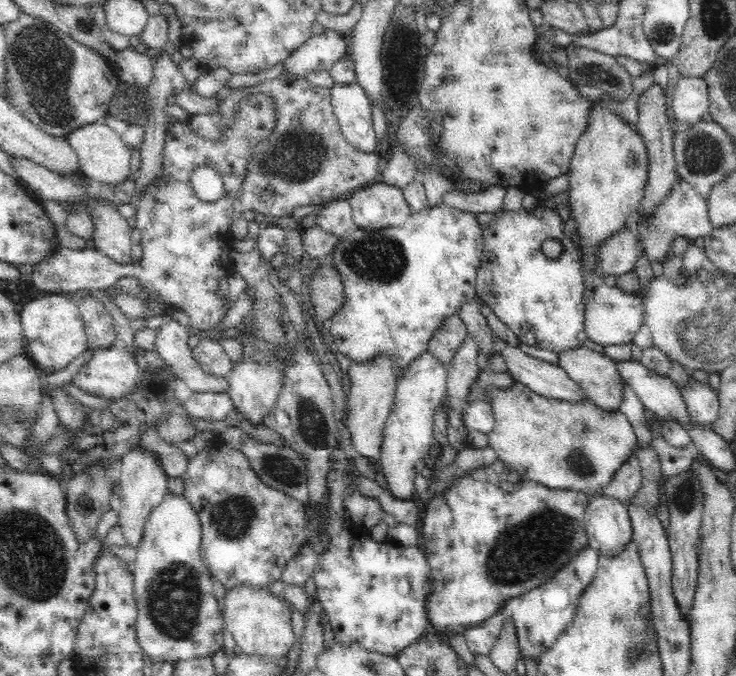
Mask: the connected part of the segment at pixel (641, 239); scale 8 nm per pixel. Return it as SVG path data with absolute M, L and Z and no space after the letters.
M678 174L669 190L670 196L666 196L655 206L652 217L640 217L636 222L636 236L640 249L650 262L666 262L672 250L672 242L678 236L693 242L700 236L708 236L715 229L709 219L707 199L699 196L682 175Z

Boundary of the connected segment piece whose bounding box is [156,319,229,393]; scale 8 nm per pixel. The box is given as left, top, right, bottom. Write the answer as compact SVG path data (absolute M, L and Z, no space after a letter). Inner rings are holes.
M167 319L156 333L156 353L162 358L164 365L168 365L172 373L188 385L192 393L228 393L227 378L207 374L193 358L188 345L190 334L184 326Z

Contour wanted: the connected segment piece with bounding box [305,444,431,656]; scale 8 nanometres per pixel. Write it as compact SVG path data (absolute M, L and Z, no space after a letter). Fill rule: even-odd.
M338 445L331 455L331 470L328 472L328 487L330 487L330 500L328 508L317 512L306 505L306 526L314 523L318 530L312 534L305 534L308 537L316 535L328 535L330 544L324 548L324 552L316 559L316 570L313 578L316 584L316 594L323 609L323 614L329 617L328 627L333 631L334 639L342 645L360 643L368 651L381 652L387 655L395 655L403 648L410 646L416 639L419 639L431 626L426 615L427 596L430 582L430 567L426 562L426 555L420 545L403 545L398 542L371 539L367 534L367 527L357 524L353 516L346 510L343 498L346 495L356 493L353 490L353 480L359 472L355 467L350 466L350 460L345 456Z

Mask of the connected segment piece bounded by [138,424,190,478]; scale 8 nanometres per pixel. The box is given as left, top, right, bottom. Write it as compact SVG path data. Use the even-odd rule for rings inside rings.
M157 424L148 428L140 439L138 448L152 453L158 459L158 463L160 463L160 467L162 467L162 471L164 471L166 477L181 477L188 470L190 459L179 448L176 448L175 444L162 440L162 437L158 436L156 429Z

